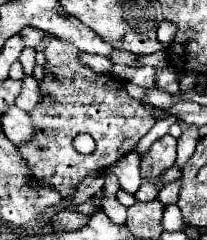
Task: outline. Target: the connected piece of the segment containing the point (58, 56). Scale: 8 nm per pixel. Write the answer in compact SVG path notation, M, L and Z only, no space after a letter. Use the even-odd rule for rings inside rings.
M49 36L49 40L45 42L45 48L43 48L43 54L45 54L47 62L43 66L43 72L45 72L43 80L39 80L41 100L29 112L35 134L27 144L19 146L19 154L27 162L33 182L47 184L47 186L55 188L63 200L71 200L75 194L75 188L87 174L105 172L109 166L113 166L119 158L123 158L125 154L129 154L135 148L137 140L155 126L155 114L153 114L153 106L147 106L141 100L131 98L121 80L107 76L107 74L97 74L91 68L87 68L85 64L81 64L81 60L79 60L81 52L75 46L71 46L71 42L63 42L57 36ZM83 132L91 134L97 144L95 152L91 152L91 154L81 154L73 148L73 138Z

